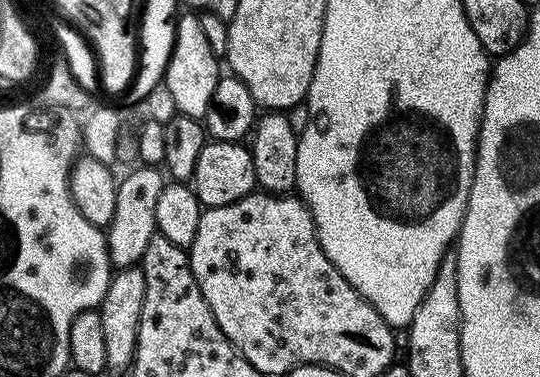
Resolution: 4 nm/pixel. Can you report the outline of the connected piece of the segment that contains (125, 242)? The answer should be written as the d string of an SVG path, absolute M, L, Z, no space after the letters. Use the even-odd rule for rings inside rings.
M158 167L134 169L126 178L117 182L116 207L110 224L105 226L106 250L111 266L125 267L141 262L148 243L156 235L156 203L164 184L164 173ZM163 177L163 178L162 178Z

